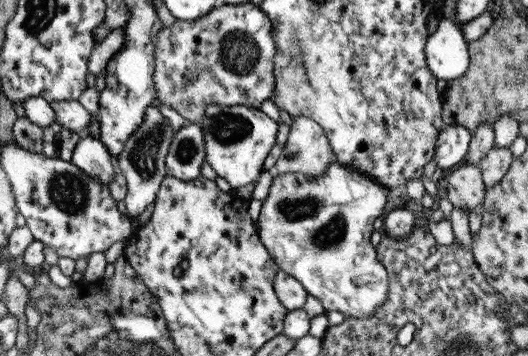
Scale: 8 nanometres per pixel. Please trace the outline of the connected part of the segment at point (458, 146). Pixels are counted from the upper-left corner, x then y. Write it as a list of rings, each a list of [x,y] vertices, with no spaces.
[[[448,125],[439,133],[435,145],[434,160],[436,168],[450,170],[457,164],[463,164],[472,137],[465,126]]]

